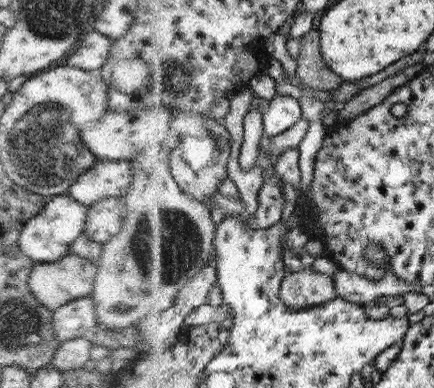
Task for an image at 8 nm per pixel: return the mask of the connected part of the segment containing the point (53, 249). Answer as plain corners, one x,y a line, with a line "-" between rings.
68,193
60,194
46,201
46,207
32,217
18,239
19,249
33,262
55,262
70,251
70,245
82,235
88,220
88,207
74,200

